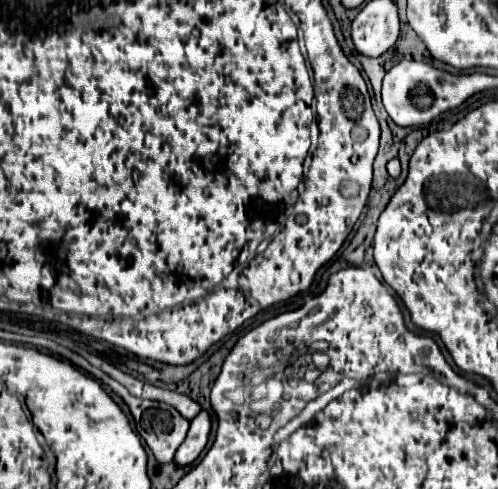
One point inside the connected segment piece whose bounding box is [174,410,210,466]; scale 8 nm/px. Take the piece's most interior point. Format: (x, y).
(190, 449)

